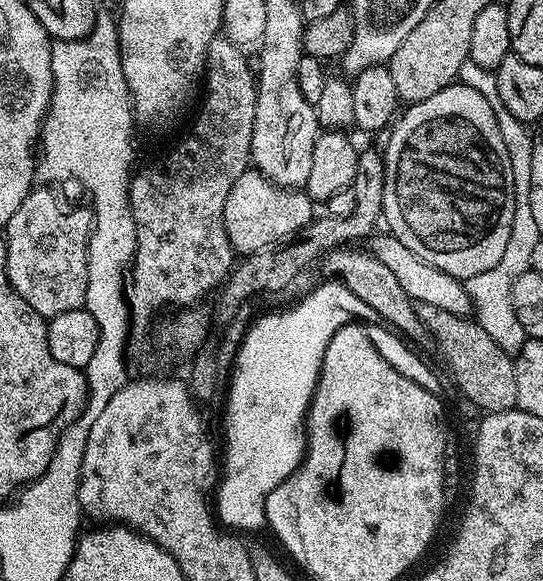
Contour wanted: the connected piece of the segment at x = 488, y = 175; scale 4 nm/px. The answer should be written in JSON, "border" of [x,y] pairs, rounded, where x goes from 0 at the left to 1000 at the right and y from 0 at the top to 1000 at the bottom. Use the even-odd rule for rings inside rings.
{"border":[[[838,139],[810,160],[796,160],[796,167],[753,179],[716,220],[716,232],[707,255],[711,310],[702,372],[718,389],[716,403],[744,415],[788,456],[803,456],[803,463],[818,463],[818,470],[842,480],[856,484],[891,470],[891,463],[906,463],[928,442],[947,365],[943,284],[913,215],[910,179],[877,153]]]}

